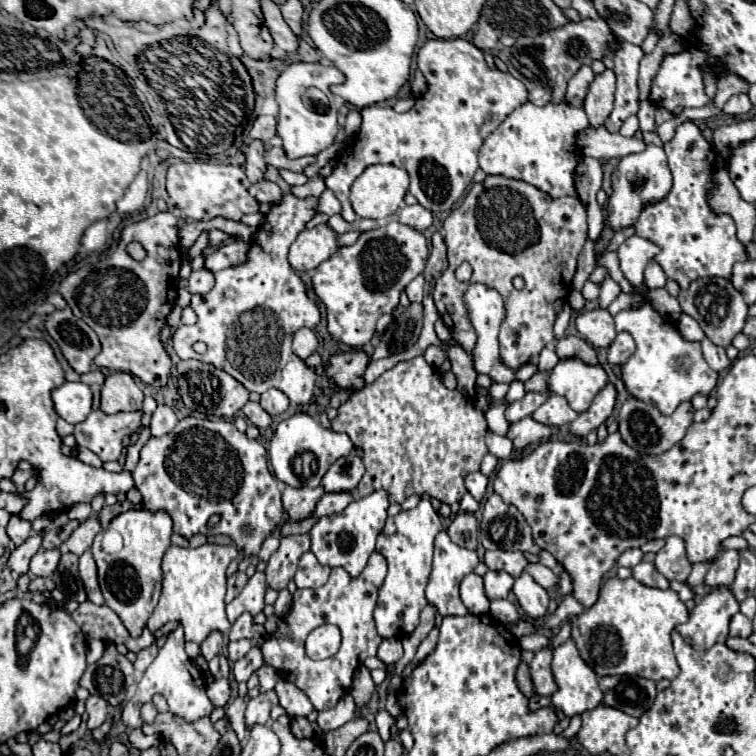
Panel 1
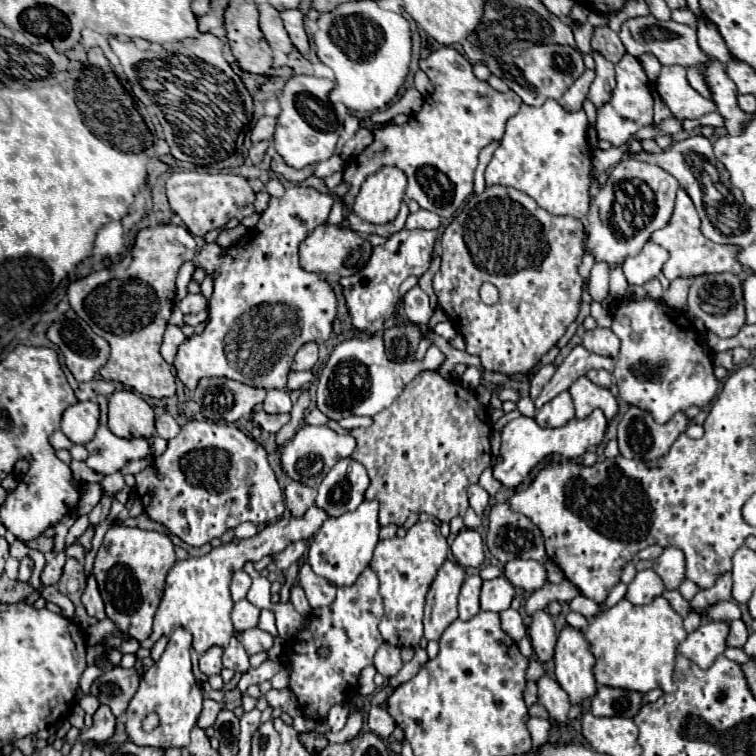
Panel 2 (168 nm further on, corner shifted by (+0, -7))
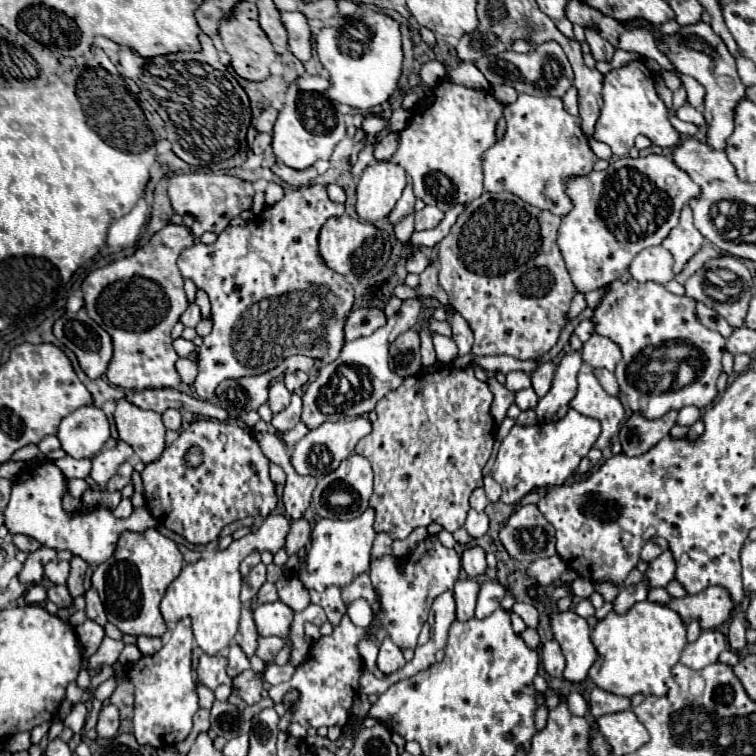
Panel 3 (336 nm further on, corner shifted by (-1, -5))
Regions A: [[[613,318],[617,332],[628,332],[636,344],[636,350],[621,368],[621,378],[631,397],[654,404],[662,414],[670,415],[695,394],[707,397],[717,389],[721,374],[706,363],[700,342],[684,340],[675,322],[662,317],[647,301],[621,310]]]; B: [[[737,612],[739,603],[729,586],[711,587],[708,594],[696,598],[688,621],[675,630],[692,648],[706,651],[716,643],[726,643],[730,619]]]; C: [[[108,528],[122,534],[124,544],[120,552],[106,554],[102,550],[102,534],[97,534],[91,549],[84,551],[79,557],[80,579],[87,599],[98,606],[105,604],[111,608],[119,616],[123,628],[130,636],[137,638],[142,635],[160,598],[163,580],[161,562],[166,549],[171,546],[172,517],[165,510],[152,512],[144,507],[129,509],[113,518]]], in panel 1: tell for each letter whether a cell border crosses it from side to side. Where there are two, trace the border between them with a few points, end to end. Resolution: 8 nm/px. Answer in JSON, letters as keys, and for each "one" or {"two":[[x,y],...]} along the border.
{"A":"one","B":"one","C":{"two":[[90,550],[96,567],[98,586],[105,603]]}}

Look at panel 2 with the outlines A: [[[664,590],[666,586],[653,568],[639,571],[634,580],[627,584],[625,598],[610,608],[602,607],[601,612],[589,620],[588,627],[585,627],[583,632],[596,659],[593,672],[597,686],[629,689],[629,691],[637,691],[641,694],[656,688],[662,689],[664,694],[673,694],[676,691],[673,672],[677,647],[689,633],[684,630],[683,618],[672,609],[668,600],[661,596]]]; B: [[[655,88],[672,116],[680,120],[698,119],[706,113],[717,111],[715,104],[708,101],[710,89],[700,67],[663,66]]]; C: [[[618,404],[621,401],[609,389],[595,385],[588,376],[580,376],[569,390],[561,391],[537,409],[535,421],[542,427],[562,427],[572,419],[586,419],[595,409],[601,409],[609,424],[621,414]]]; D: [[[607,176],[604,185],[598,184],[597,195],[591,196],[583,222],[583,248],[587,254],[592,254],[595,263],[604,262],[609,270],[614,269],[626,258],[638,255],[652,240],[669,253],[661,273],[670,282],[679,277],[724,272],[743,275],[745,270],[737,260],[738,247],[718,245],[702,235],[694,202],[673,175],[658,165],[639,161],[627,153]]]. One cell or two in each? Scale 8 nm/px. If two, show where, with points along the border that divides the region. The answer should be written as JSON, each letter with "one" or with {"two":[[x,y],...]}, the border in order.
{"A":{"two":[[660,596],[656,596],[645,604],[634,604],[627,598],[624,598]]},"B":{"two":[[687,68],[687,82],[707,100]]},"C":{"two":[[569,390],[574,405],[575,417]]},"D":{"two":[[680,187],[676,191],[673,211],[667,225],[656,230],[650,236],[651,239]]}}

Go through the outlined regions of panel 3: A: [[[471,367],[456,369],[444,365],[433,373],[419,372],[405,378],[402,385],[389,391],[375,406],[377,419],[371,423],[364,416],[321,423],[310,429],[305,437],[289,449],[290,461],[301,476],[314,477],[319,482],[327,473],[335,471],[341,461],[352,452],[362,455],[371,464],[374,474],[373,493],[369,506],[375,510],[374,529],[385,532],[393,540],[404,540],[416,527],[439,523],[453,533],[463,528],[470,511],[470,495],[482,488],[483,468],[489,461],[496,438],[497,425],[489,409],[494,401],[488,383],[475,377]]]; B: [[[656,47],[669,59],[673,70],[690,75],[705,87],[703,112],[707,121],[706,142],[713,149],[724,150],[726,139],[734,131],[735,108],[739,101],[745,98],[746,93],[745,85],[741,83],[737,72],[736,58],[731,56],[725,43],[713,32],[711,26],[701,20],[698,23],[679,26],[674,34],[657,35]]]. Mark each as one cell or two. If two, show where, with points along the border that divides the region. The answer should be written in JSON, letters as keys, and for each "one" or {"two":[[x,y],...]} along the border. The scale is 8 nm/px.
{"A":{"two":[[372,423],[371,430],[354,445],[354,451]]},"B":"one"}

